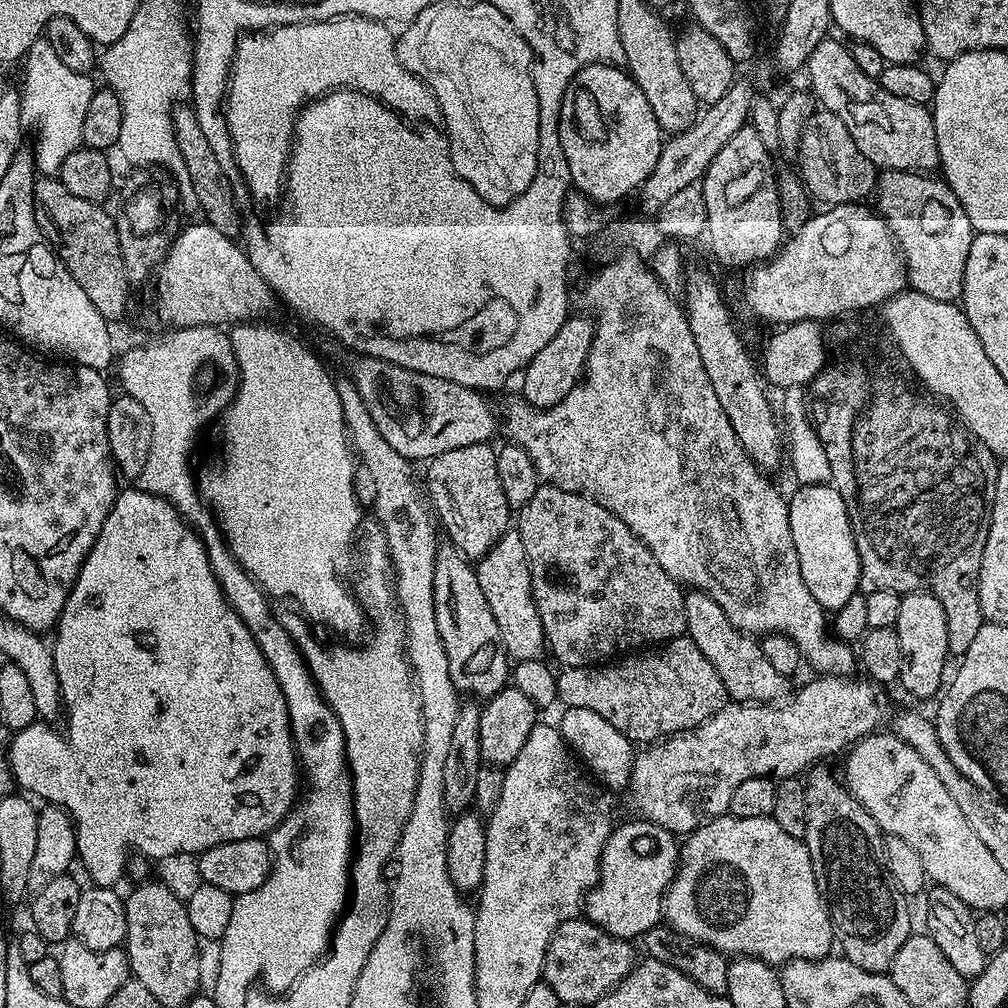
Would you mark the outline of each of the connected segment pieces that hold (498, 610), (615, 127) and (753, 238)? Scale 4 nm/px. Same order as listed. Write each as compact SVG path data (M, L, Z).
M519 531L504 532L502 538L494 542L492 549L480 557L475 569L478 574L478 586L482 586L482 594L486 594L486 602L490 602L494 622L498 622L498 634L504 651L516 662L541 659L546 652L542 618L538 618L538 610L532 597L526 546L522 546Z
M588 64L569 82L562 98L560 141L562 151L566 153L566 162L570 162L572 188L601 206L609 206L622 196L635 193L646 182L658 162L662 129L658 126L658 118L654 118L654 110L650 110L650 102L646 102L646 94L642 94L634 78L623 67L615 64Z
M751 126L740 128L722 150L710 162L704 172L702 187L706 202L706 241L712 256L724 268L740 268L747 270L755 265L763 264L772 259L780 250L780 245L786 239L786 223L783 210L780 208L779 186L777 184L777 169L772 169L773 153L762 146L762 141Z

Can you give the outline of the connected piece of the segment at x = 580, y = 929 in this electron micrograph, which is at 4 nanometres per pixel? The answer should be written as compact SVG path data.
M577 918L562 922L550 938L550 946L544 959L543 983L558 994L561 1005L588 1004L594 1006L611 988L622 982L632 973L638 963L638 955L633 945L622 938L614 938L598 925L586 918Z

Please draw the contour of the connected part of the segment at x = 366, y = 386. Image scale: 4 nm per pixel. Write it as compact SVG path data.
M357 355L355 359L350 379L356 394L366 402L378 434L407 460L427 462L446 450L458 450L458 446L486 444L498 432L497 413L492 413L492 404L483 391L434 378L434 374L418 374L380 358Z

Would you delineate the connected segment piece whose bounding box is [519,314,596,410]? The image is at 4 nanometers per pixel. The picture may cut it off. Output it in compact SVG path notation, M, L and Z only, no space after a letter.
M569 315L558 330L558 334L554 334L554 338L550 338L550 342L546 342L546 346L542 346L542 350L538 350L538 354L534 354L531 362L524 367L522 373L524 381L521 382L519 391L530 407L541 410L553 408L558 402L562 402L562 398L566 398L566 394L570 394L570 390L574 390L576 384L583 380L584 367L588 361L596 329L591 315L583 315Z

